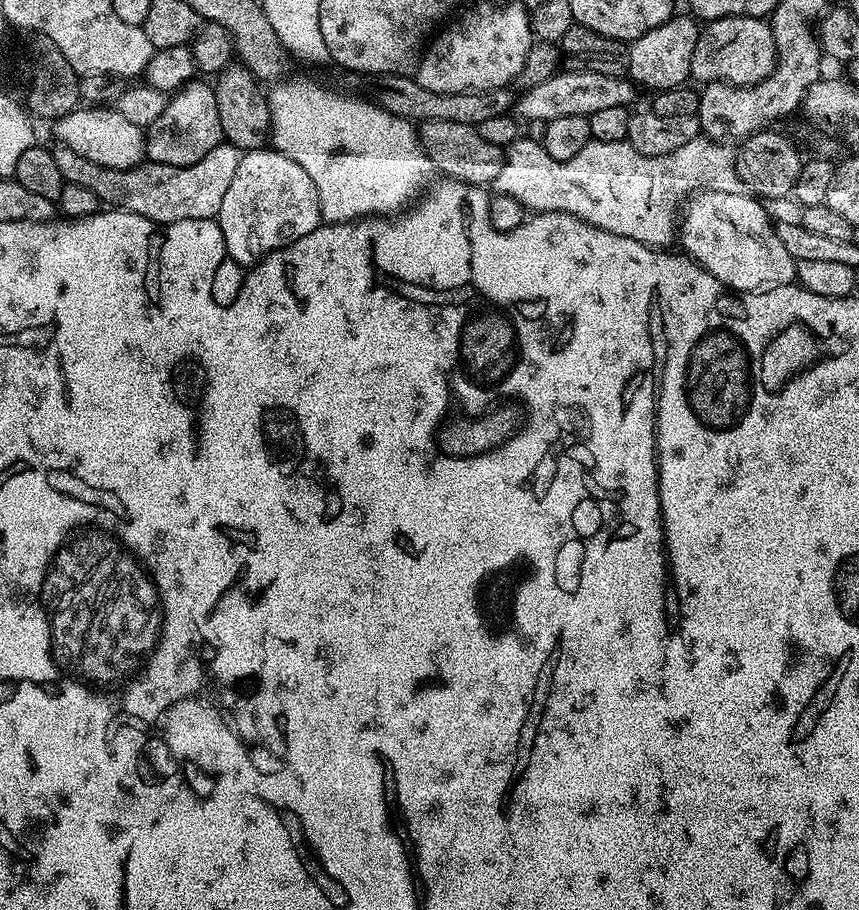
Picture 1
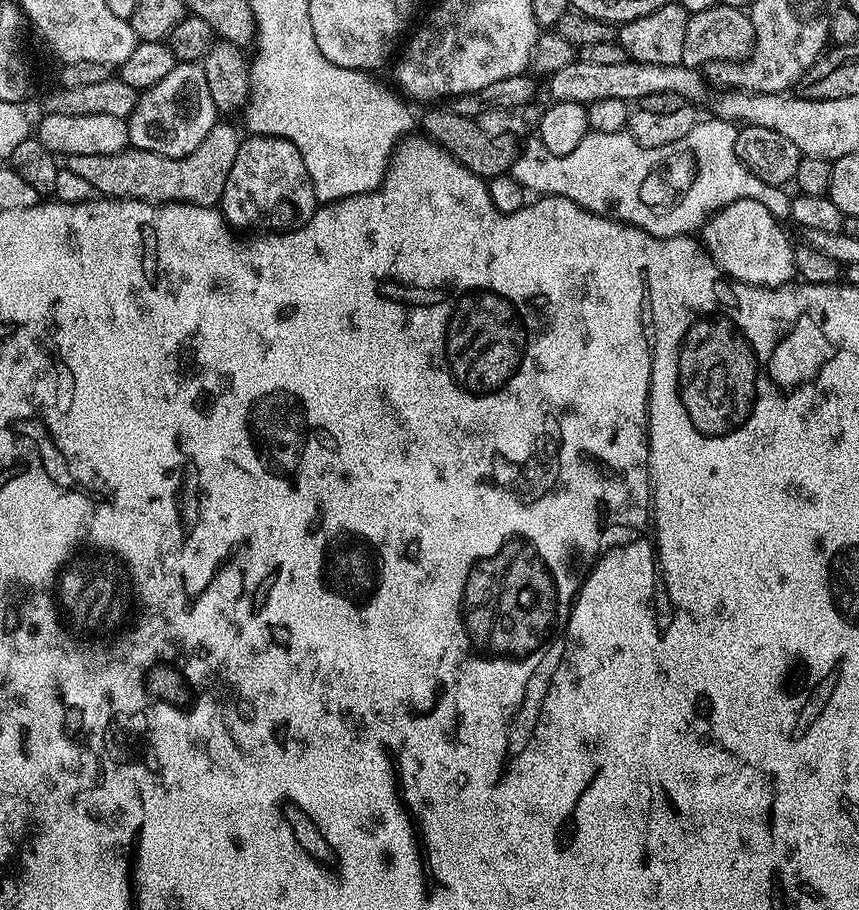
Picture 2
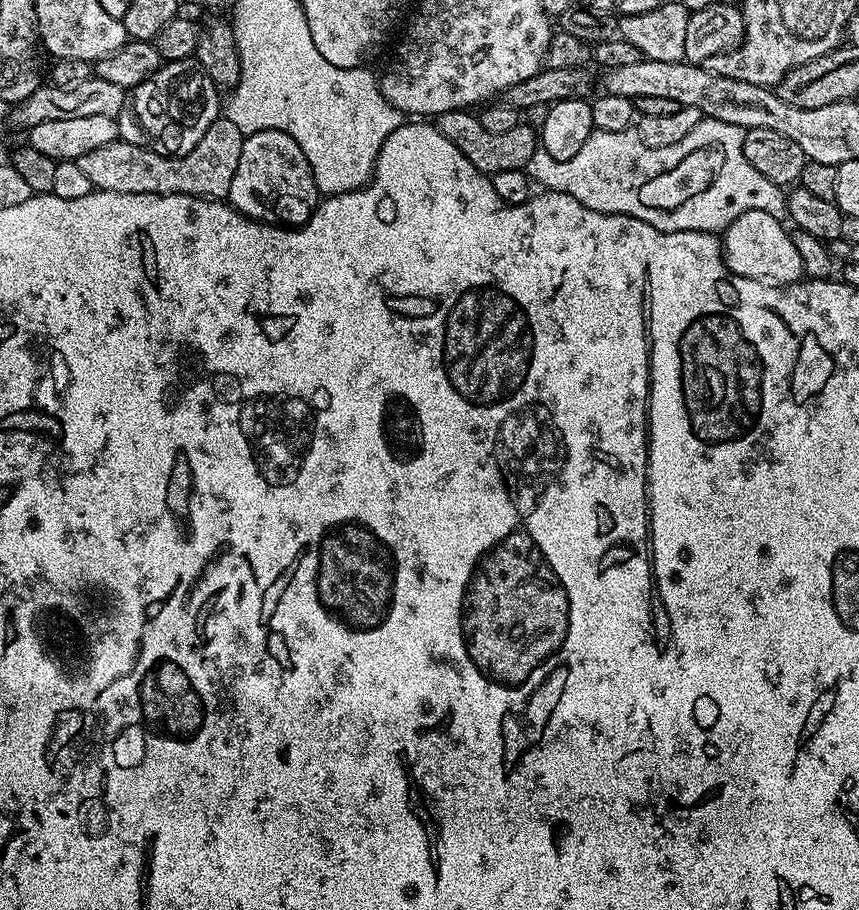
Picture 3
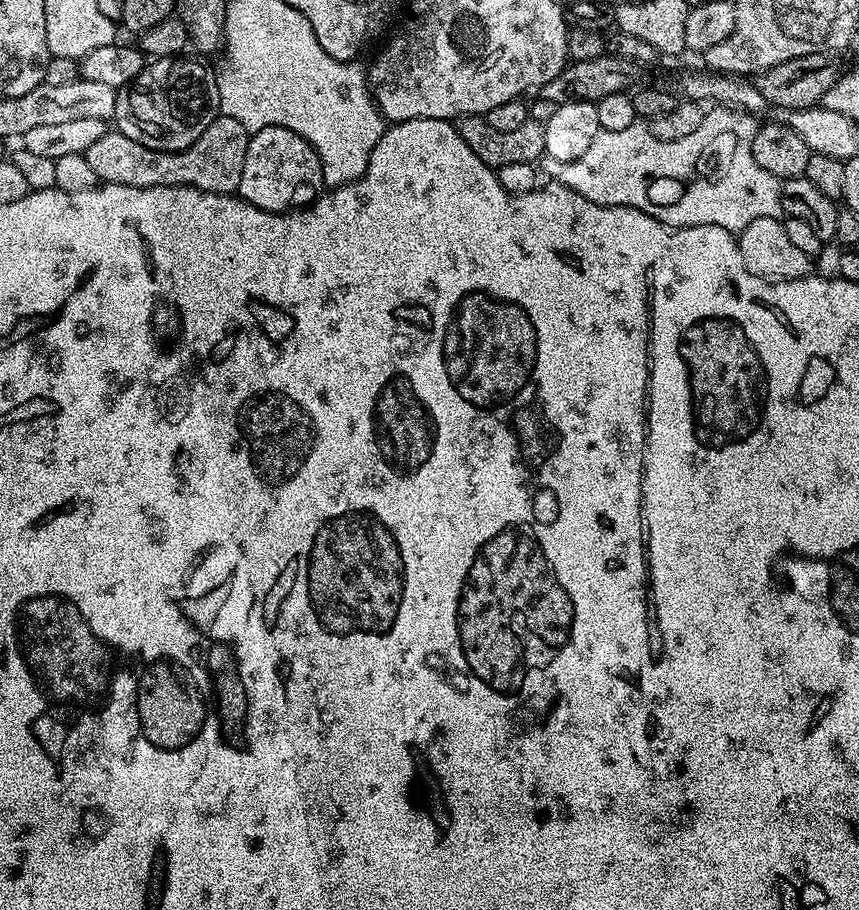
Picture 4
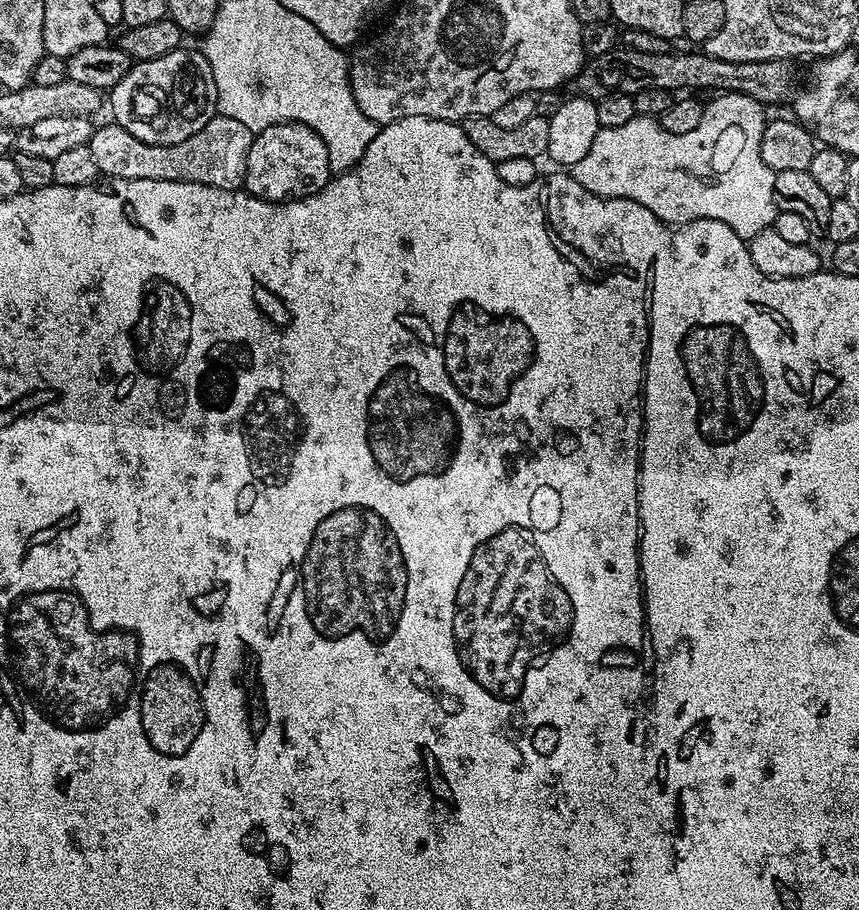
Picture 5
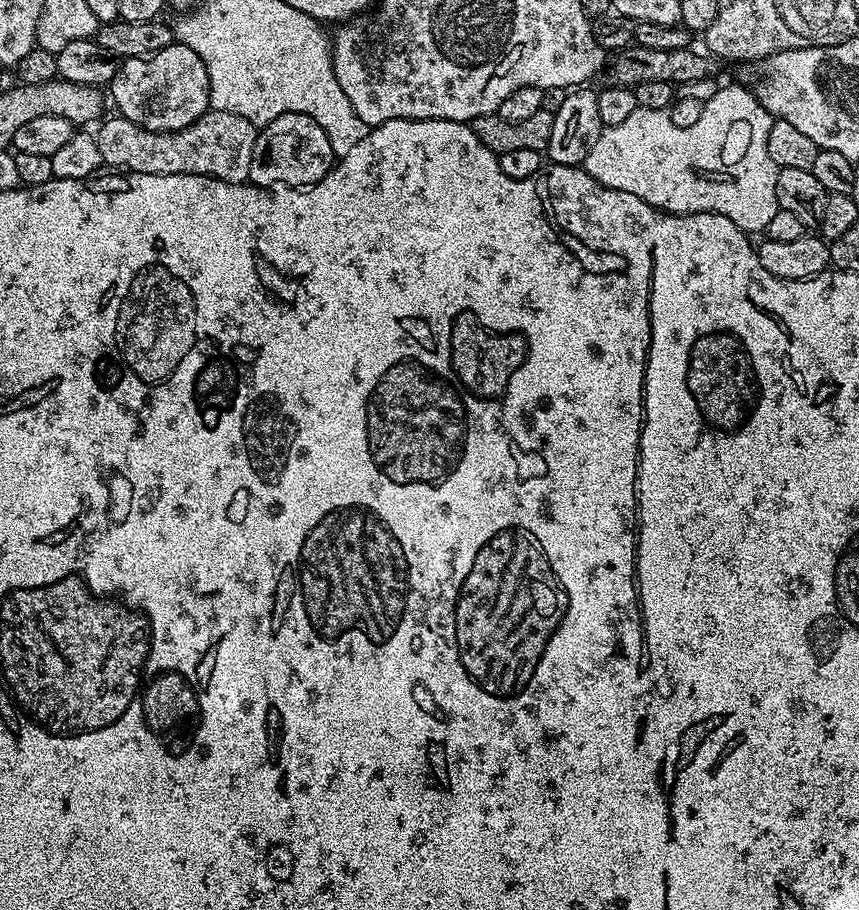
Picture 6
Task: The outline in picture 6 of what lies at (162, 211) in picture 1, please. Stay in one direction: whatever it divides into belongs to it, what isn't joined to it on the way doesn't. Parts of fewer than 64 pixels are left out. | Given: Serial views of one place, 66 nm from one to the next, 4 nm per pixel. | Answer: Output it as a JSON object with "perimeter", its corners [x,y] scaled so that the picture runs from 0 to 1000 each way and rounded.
{"perimeter":[[[243,121],[235,125],[235,130],[231,130],[225,136],[206,145],[176,145],[161,140],[146,127],[135,125],[132,129],[132,132],[122,131],[115,137],[118,141],[109,145],[114,169],[119,169],[125,184],[130,184],[127,186],[143,187],[146,190],[159,189],[161,191],[231,191],[232,193],[254,196],[258,200],[269,202],[282,202],[289,198],[300,141],[286,130],[277,130],[277,125]]]}

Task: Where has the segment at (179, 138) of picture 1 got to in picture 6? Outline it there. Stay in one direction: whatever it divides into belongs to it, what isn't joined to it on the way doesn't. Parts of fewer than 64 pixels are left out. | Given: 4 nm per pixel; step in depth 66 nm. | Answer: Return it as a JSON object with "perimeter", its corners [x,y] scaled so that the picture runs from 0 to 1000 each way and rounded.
{"perimeter":[[[201,46],[193,51],[193,55],[184,55],[184,59],[175,59],[170,64],[151,64],[143,67],[136,74],[135,85],[130,87],[128,93],[128,110],[135,113],[134,122],[141,127],[146,127],[151,134],[156,134],[161,140],[169,141],[176,145],[206,145],[217,138],[221,138],[235,125],[243,122],[244,115],[244,86],[240,81],[240,68],[221,55],[221,51]]]}

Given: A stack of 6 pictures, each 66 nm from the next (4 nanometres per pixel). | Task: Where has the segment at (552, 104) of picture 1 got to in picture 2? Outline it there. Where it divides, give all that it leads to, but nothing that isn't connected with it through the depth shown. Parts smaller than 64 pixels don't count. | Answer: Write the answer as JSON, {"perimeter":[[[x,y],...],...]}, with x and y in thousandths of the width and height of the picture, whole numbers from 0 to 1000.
{"perimeter":[[[675,64],[669,70],[650,77],[638,89],[638,101],[644,111],[658,114],[692,114],[705,108],[717,108],[732,112],[749,112],[757,103],[789,103],[797,112],[815,112],[824,97],[814,78],[795,73],[766,73],[732,68],[719,73],[696,73],[688,65]]]}

